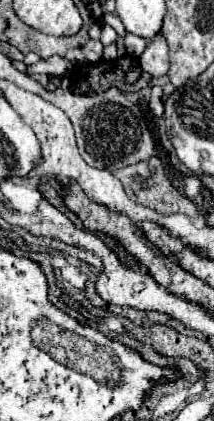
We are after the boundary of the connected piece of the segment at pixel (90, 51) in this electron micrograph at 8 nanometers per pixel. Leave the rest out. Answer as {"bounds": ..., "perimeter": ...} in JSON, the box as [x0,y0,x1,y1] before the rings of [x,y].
{"bounds":[82,40,102,64],"perimeter":[[[88,40],[84,46],[82,46],[82,52],[84,52],[84,56],[86,56],[86,60],[90,62],[90,64],[96,64],[100,58],[102,58],[102,42],[100,40]]]}

